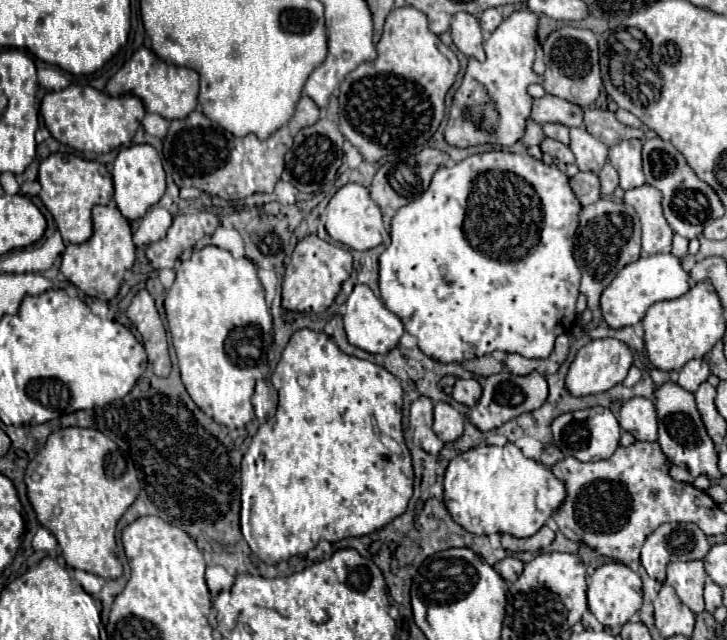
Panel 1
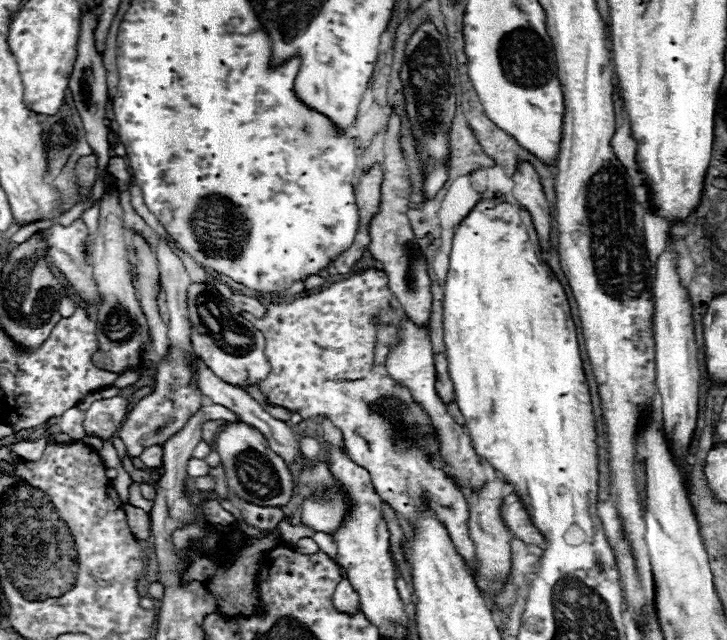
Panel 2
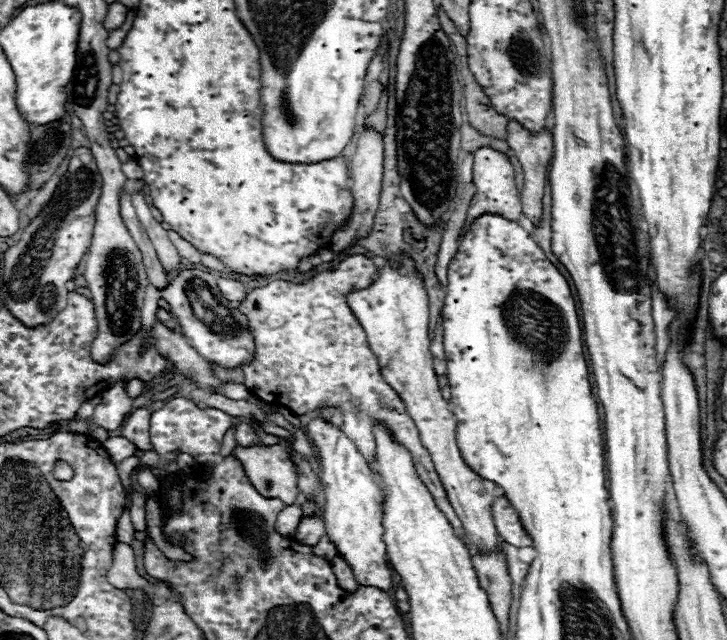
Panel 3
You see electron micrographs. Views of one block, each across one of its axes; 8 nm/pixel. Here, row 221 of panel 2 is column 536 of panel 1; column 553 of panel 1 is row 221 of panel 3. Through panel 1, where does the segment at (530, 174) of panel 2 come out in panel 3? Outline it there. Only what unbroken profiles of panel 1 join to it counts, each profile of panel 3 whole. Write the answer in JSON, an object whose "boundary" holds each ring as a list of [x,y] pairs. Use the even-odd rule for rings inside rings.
{"boundary":[[[518,122],[508,124],[508,146],[512,154],[518,158],[524,170],[524,188],[520,192],[520,202],[522,202],[522,214],[532,222],[532,226],[538,226],[542,220],[542,196],[544,196],[544,186],[546,186],[546,170],[550,164],[550,152],[552,152],[552,134],[546,130],[538,136],[532,136],[528,130],[524,130]]]}

